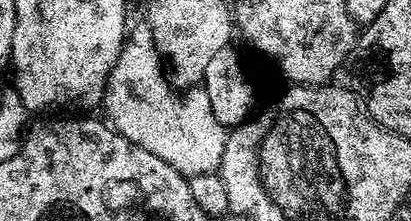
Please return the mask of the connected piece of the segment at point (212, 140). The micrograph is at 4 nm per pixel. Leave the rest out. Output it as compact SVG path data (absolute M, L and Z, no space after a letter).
M140 23L136 30L127 34L122 51L112 68L112 74L104 86L102 106L108 112L107 120L130 143L158 155L170 167L185 177L214 173L219 170L225 126L217 123L210 111L210 99L203 92L192 91L183 101L166 76L162 58L156 49L147 24Z

